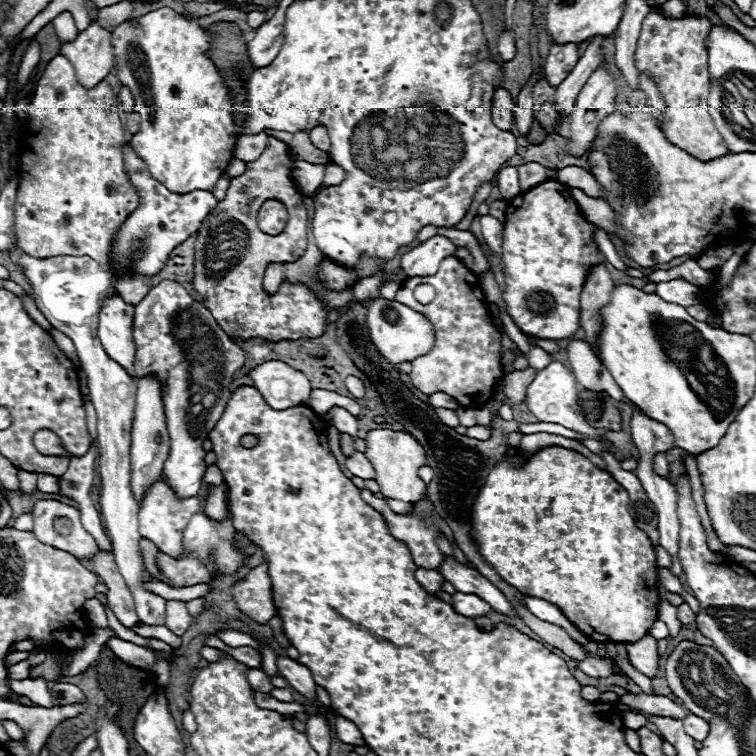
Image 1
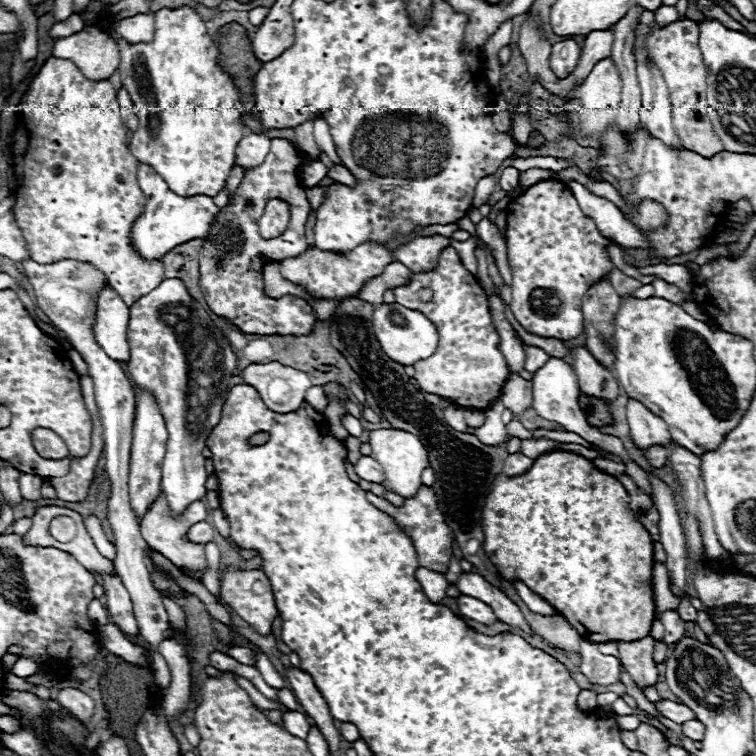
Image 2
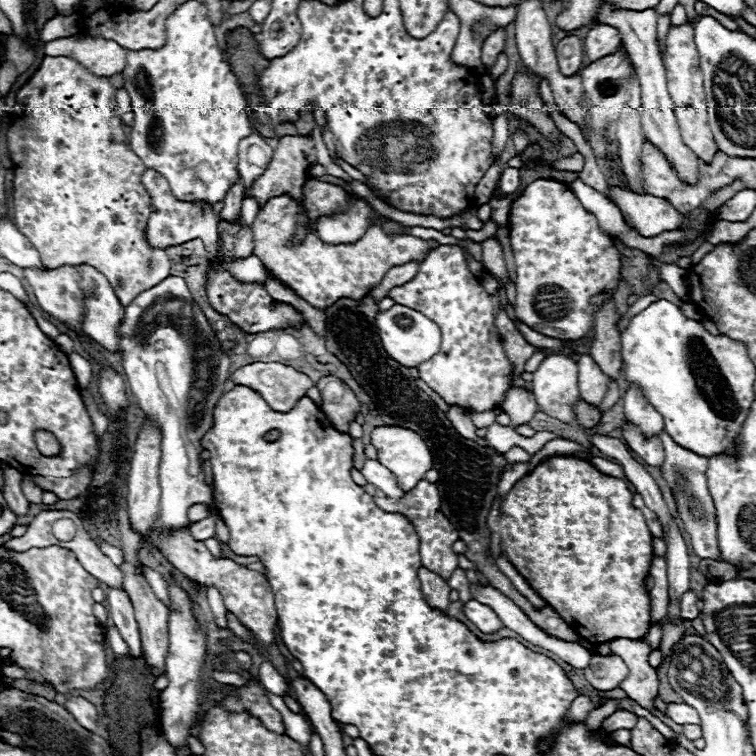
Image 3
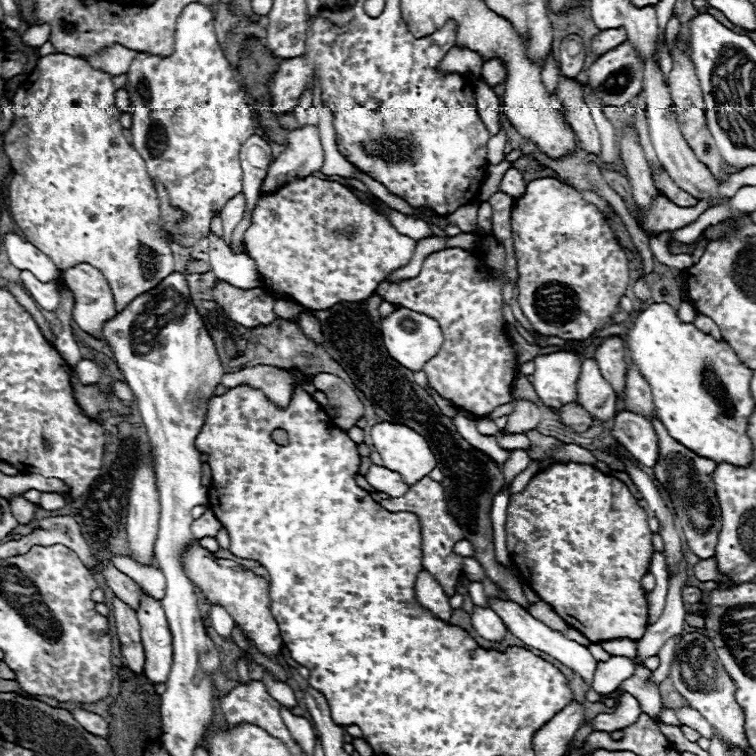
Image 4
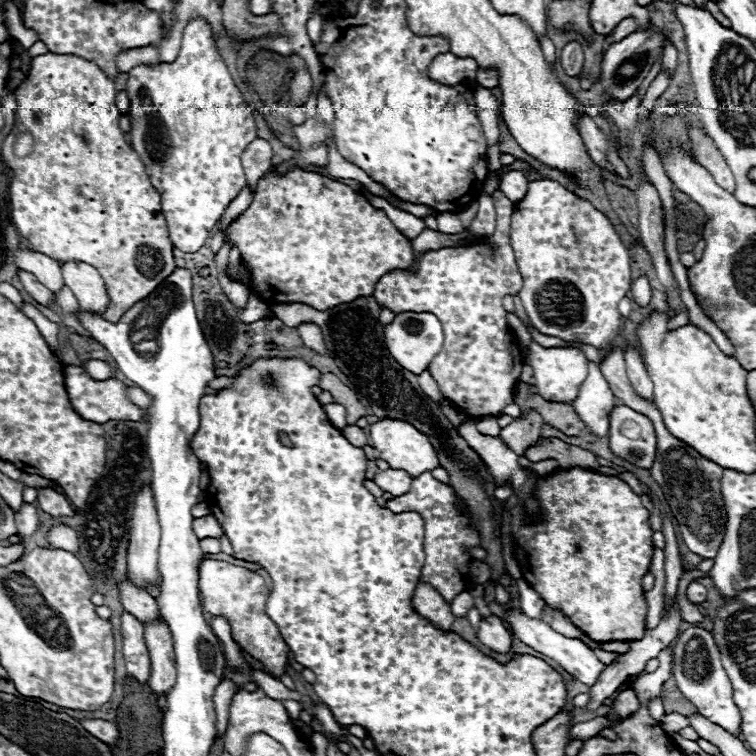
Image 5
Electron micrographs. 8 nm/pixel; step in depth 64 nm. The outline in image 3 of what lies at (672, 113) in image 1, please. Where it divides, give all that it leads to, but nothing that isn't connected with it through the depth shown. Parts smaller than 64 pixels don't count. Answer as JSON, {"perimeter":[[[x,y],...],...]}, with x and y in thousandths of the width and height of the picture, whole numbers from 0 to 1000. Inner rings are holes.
{"perimeter":[[[902,32],[902,34],[886,34],[881,48],[881,63],[876,71],[881,106],[884,106],[884,122],[892,135],[894,161],[899,169],[899,177],[905,183],[905,190],[915,196],[921,206],[926,206],[931,214],[942,214],[944,204],[950,201],[950,190],[944,185],[944,177],[937,164],[937,148],[934,148],[934,127],[931,127],[931,101],[926,93],[923,66],[918,58],[918,34]]]}

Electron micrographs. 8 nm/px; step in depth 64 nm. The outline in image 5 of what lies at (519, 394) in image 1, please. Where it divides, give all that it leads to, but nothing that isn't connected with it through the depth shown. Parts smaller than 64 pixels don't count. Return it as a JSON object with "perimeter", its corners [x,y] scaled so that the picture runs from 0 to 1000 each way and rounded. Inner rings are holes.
{"perimeter":[[[698,542],[696,548],[680,553],[669,566],[664,566],[661,579],[683,601],[693,601],[693,595],[714,579],[714,566],[717,566],[714,548],[706,542]]]}

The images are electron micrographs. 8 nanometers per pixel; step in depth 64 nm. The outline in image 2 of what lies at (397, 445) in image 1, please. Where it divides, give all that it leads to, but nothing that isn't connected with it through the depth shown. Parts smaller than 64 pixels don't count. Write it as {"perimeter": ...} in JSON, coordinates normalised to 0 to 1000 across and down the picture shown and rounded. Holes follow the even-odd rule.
{"perimeter":[[[505,566],[505,569],[492,569],[489,582],[492,593],[492,606],[505,616],[508,622],[508,646],[516,651],[529,653],[532,659],[545,659],[550,656],[553,646],[558,643],[556,627],[561,619],[566,619],[566,598],[561,587],[553,582],[553,577],[545,577],[542,571],[534,569],[521,569],[521,566]]]}

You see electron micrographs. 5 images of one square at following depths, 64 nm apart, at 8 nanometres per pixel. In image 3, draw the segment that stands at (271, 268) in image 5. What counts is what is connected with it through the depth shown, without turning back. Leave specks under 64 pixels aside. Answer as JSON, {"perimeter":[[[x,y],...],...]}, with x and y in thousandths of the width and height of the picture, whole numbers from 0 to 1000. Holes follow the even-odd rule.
{"perimeter":[[[405,238],[399,251],[402,251],[402,275],[407,278],[413,294],[437,280],[460,275],[458,254],[452,246],[442,246],[423,238]],[[381,259],[357,262],[352,272],[344,275],[333,307],[336,307],[336,339],[341,339],[349,352],[378,378],[384,378],[392,389],[397,389],[405,399],[418,407],[434,407],[450,394],[479,397],[484,386],[497,378],[513,354],[529,352],[537,347],[561,347],[561,341],[582,325],[577,317],[558,317],[550,312],[513,312],[500,296],[492,296],[487,307],[471,323],[447,323],[437,325],[421,317],[415,307],[405,312],[405,320],[394,328],[376,325],[378,315],[389,310],[389,288],[394,280],[394,270]]]}

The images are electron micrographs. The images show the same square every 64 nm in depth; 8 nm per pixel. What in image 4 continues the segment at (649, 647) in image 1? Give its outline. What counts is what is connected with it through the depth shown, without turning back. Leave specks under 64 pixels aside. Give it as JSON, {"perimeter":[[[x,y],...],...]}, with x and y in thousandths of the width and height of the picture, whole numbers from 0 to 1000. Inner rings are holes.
{"perimeter":[[[820,844],[820,847],[802,847],[794,852],[804,865],[812,868],[828,868],[828,870],[841,870],[841,849],[831,847],[831,844]],[[852,878],[841,881],[841,889],[820,906],[824,915],[831,915],[844,926],[849,942],[854,942],[862,950],[870,950],[876,929],[870,907],[860,899],[862,886],[857,886]]]}

